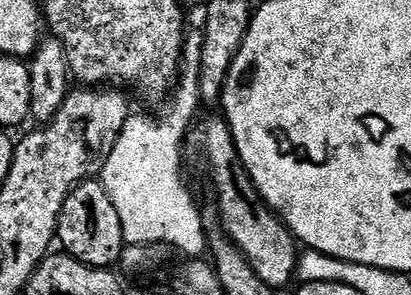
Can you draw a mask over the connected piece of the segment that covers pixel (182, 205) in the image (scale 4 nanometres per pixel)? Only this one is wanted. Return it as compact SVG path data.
M199 34L187 36L178 82L167 100L168 111L160 115L160 123L148 115L129 114L104 166L102 182L110 201L114 201L114 209L118 209L118 221L122 221L125 244L138 247L163 245L168 249L177 247L185 251L188 257L203 256L209 246L210 239L206 231L204 235L204 219L180 172L180 146L184 143L184 134L192 118L202 108L201 42Z

